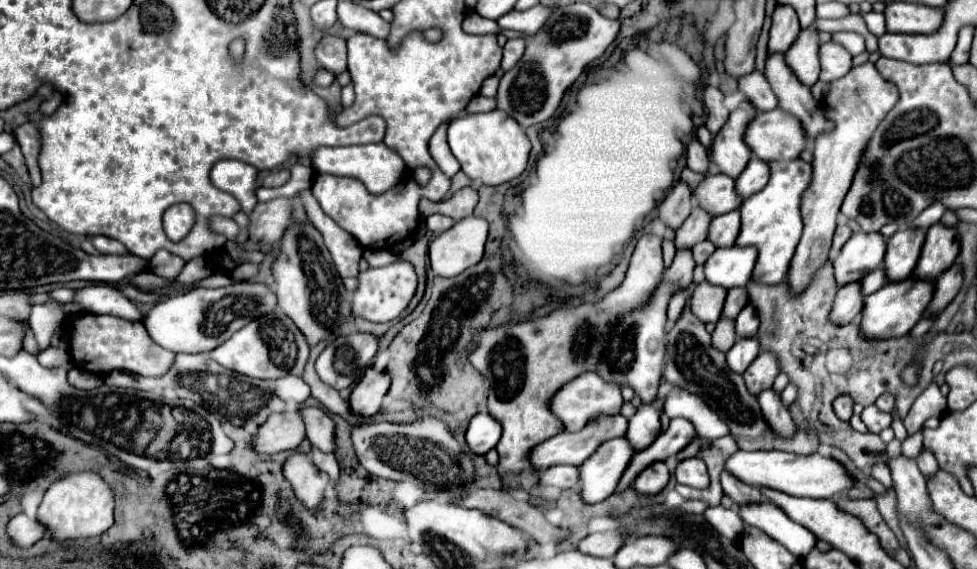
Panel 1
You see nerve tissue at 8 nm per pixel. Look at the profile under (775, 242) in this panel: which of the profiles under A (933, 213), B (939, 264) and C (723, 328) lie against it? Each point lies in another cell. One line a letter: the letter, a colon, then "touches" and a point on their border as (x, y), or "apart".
A: apart
B: apart
C: apart

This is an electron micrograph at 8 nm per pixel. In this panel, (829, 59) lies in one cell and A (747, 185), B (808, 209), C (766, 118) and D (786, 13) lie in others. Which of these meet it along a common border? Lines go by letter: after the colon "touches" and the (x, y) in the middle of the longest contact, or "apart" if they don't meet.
A: apart
B: touches (843, 76)
C: apart
D: apart

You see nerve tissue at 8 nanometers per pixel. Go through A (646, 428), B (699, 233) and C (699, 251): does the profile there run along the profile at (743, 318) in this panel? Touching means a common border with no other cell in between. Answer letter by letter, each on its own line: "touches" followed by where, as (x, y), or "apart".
A: apart
B: apart
C: apart

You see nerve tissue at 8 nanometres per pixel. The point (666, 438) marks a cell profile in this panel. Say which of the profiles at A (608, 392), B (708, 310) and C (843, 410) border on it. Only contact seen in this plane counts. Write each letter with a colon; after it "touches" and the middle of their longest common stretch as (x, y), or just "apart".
A: apart
B: apart
C: apart

